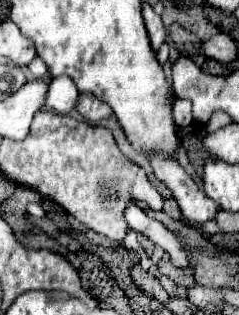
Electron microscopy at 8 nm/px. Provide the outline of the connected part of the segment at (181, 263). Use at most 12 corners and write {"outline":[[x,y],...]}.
{"outline":[[138,205],[126,209],[130,229],[170,255],[178,269],[190,267],[184,243]]}

